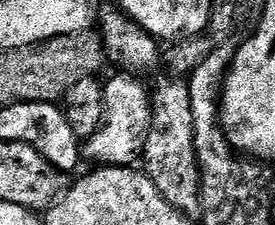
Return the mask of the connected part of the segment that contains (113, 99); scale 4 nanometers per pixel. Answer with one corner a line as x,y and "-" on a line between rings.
116,73
104,88
104,120
90,138
83,140
82,155
92,165
131,167
144,149
144,138
152,120
152,95
132,73

